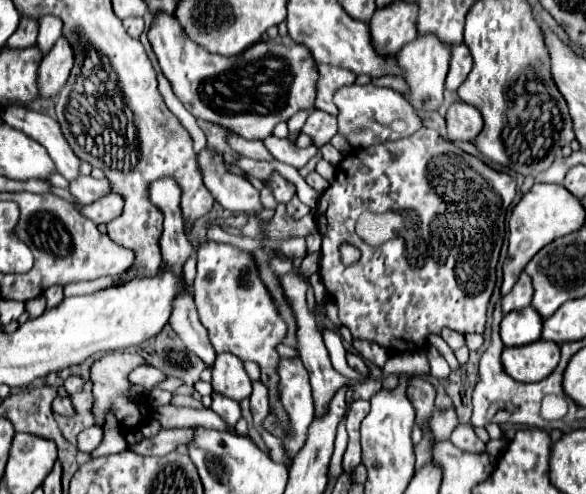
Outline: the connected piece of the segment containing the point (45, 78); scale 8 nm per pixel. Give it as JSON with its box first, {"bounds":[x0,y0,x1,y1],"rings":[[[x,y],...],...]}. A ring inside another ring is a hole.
{"bounds":[39,36,75,98],"rings":[[[61,36],[55,46],[45,54],[39,68],[39,90],[43,98],[55,98],[57,92],[69,78],[69,72],[75,64],[73,46],[65,36]]]}

